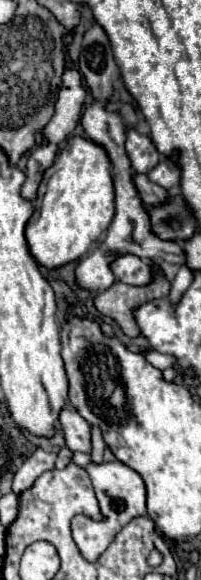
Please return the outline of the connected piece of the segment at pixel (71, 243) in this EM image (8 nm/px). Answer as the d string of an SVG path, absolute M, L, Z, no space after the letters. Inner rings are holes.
M69 137L65 149L55 163L43 173L37 199L33 201L35 213L31 215L25 237L29 251L43 267L61 267L87 253L109 227L113 207L113 177L111 161L103 147L95 147L87 137Z

